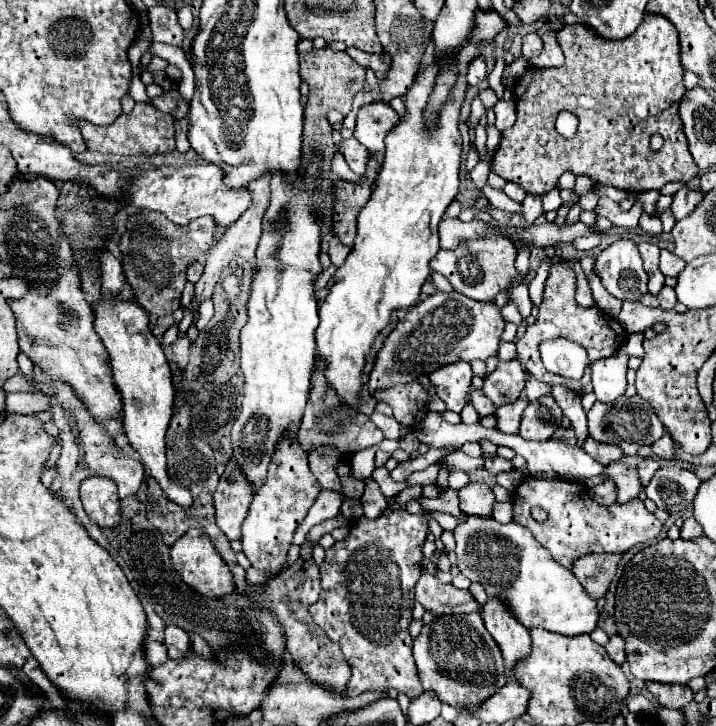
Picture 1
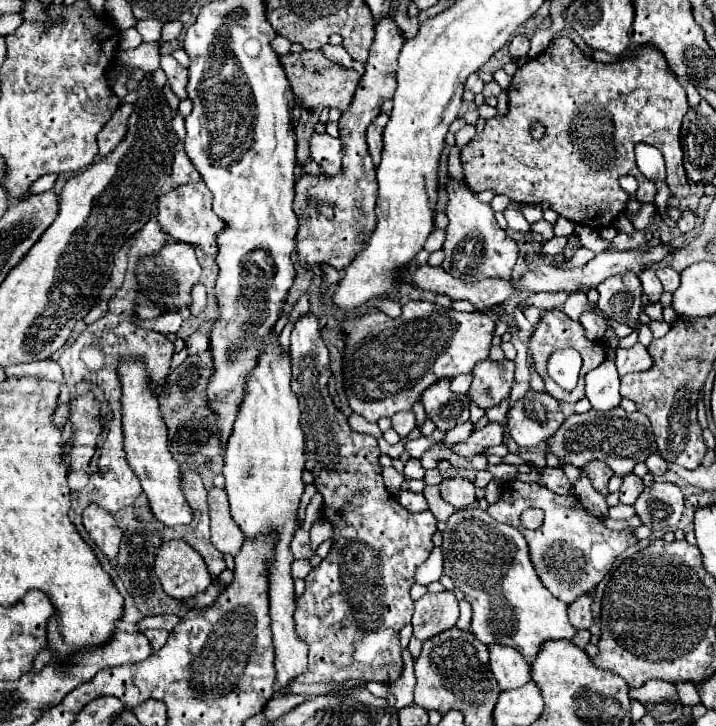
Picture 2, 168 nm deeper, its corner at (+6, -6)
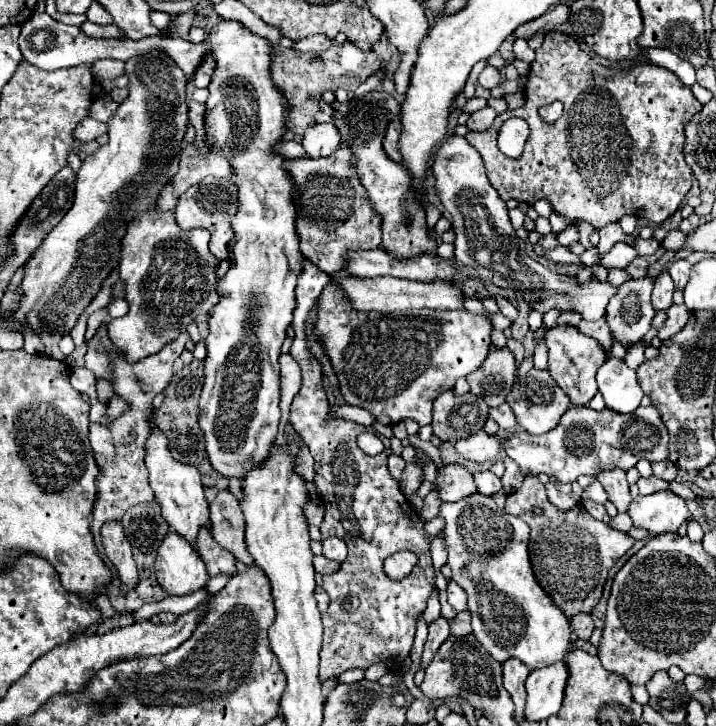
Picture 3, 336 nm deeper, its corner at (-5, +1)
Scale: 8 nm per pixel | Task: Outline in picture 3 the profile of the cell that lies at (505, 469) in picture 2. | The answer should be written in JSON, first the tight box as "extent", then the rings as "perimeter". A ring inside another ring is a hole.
{"extent":[505,406,667,482],"perimeter":[[[571,406],[563,414],[557,428],[547,434],[533,436],[527,432],[511,432],[505,440],[505,452],[517,462],[523,476],[527,474],[549,474],[559,482],[575,482],[577,476],[595,476],[607,468],[633,468],[641,458],[649,462],[667,458],[667,428],[655,406],[639,406],[631,414],[619,414],[615,410],[593,410],[589,406]]]}

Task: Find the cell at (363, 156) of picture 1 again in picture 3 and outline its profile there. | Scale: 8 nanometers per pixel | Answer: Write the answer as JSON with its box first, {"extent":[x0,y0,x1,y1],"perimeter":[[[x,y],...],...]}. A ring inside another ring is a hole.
{"extent":[301,124,341,158],"perimeter":[[[315,124],[307,128],[301,144],[311,158],[321,158],[335,154],[335,150],[341,146],[341,136],[333,124]]]}

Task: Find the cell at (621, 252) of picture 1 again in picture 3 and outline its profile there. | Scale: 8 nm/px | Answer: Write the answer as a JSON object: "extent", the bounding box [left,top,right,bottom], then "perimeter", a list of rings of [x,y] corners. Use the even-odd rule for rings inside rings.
{"extent":[607,278,655,346],"perimeter":[[[651,278],[627,280],[617,288],[615,298],[607,304],[607,324],[611,336],[615,336],[623,346],[641,340],[651,328],[655,310],[651,306]]]}

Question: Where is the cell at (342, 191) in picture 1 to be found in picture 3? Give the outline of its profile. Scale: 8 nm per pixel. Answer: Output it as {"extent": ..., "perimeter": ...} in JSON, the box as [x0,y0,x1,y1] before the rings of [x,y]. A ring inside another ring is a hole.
{"extent":[285,148,381,274],"perimeter":[[[339,148],[327,158],[287,160],[285,170],[295,178],[297,234],[301,238],[303,256],[319,270],[333,274],[345,270],[347,254],[359,250],[375,250],[381,246],[381,216],[371,206],[365,186],[359,182],[355,154]]]}

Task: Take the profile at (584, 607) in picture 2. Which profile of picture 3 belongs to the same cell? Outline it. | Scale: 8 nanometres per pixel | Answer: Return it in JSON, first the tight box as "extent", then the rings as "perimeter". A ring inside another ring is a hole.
{"extent":[571,612,593,640],"perimeter":[[[579,612],[577,616],[571,618],[571,626],[573,626],[573,632],[575,632],[579,638],[583,638],[583,640],[589,640],[589,638],[591,638],[591,632],[593,632],[591,614]]]}

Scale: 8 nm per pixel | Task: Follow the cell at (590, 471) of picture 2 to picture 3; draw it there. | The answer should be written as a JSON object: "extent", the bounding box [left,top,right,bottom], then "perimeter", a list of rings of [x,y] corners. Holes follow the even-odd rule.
{"extent":[597,468,631,512],"perimeter":[[[619,468],[601,470],[597,474],[597,480],[605,488],[609,500],[617,506],[617,510],[619,512],[627,512],[627,506],[631,502],[631,496],[629,496],[629,484],[625,480],[625,472],[619,470]]]}

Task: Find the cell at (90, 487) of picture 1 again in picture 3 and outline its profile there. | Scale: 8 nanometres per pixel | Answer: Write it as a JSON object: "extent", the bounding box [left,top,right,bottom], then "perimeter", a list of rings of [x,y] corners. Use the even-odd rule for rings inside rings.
{"extent":[101,522,137,588],"perimeter":[[[105,522],[101,526],[101,540],[105,546],[107,558],[113,562],[121,582],[125,588],[133,588],[137,584],[137,568],[131,558],[131,546],[123,534],[121,522]]]}

